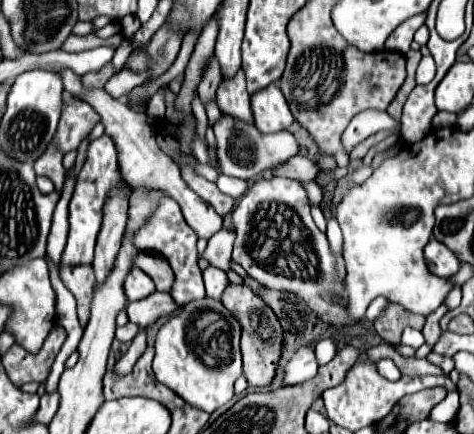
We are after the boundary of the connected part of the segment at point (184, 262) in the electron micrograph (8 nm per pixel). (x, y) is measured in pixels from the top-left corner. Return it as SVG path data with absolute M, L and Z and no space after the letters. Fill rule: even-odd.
M163 199L161 205L157 207L157 211L153 213L151 221L141 227L135 235L135 245L141 249L141 251L149 251L149 253L157 253L157 255L163 255L173 273L175 273L175 283L173 283L173 289L171 289L171 297L175 299L175 303L179 305L185 305L185 303L191 303L193 299L203 299L205 297L205 287L203 287L203 279L201 279L201 269L197 265L197 235L195 231L185 223L183 215L181 215L181 209L179 205L173 201L173 199Z

